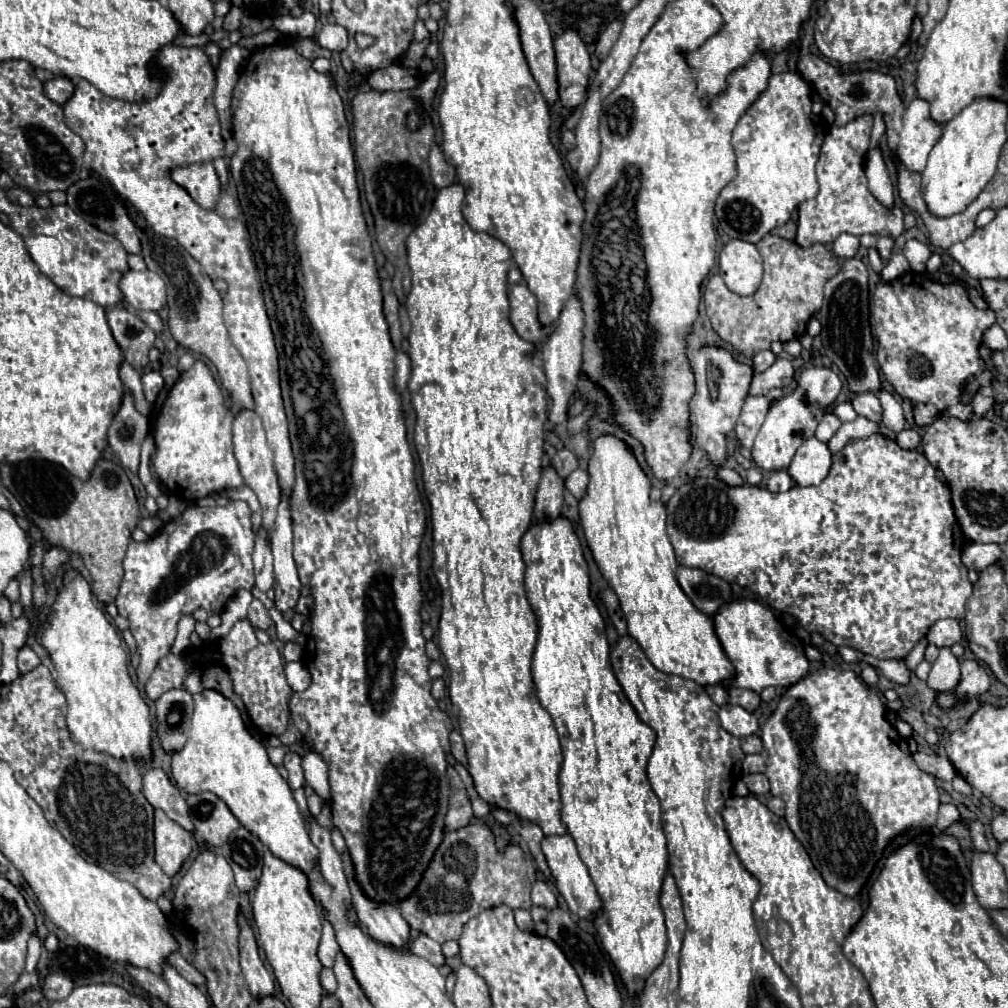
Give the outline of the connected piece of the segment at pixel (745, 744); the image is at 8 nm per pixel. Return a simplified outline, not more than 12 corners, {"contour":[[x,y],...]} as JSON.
{"contour":[[759,735],[741,739],[745,753],[763,753],[763,743]]}

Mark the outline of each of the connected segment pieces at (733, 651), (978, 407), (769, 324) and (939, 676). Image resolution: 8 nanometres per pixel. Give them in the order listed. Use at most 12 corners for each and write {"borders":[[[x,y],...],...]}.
{"borders":[[[729,601],[715,621],[737,671],[761,693],[807,675],[805,651],[775,613]],[[981,387],[971,399],[977,417],[993,409],[991,387]],[[767,233],[761,305],[719,275],[715,333],[745,357],[799,339],[839,271],[825,245]],[[943,647],[933,663],[927,685],[951,691],[961,681],[959,661]]]}

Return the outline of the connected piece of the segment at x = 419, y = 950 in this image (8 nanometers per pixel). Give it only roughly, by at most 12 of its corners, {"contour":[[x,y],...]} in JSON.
{"contour":[[427,935],[411,943],[411,951],[435,967],[445,963],[441,945]]}

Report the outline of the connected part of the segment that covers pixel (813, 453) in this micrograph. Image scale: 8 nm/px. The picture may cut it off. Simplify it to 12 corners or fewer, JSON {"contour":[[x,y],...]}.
{"contour":[[811,437],[787,473],[799,487],[819,485],[831,467],[831,451]]}

